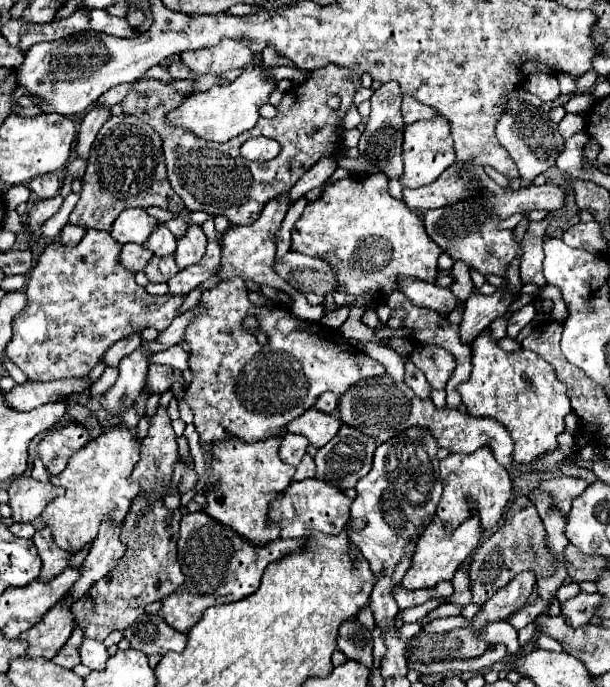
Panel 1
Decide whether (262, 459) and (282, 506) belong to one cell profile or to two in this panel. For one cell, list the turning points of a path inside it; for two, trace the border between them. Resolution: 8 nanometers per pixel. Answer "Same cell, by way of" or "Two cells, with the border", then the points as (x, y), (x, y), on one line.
Two cells, with the border (280, 537), (281, 524), (278, 521), (271, 521), (269, 515), (270, 508), (272, 502), (278, 496), (281, 496), (293, 481)

